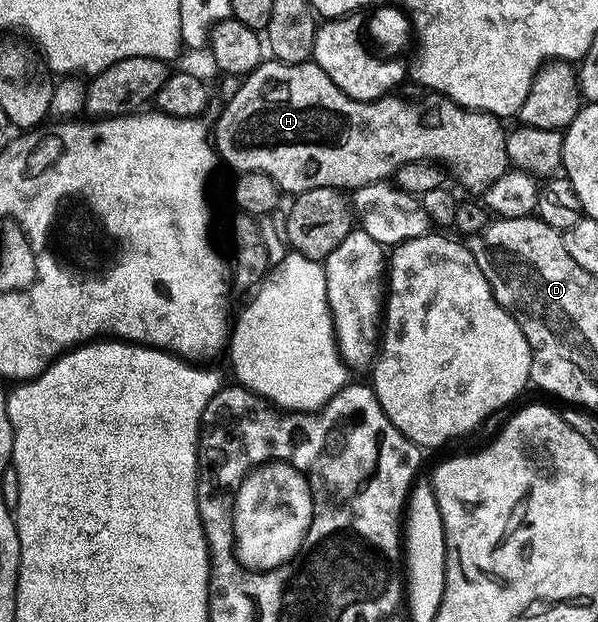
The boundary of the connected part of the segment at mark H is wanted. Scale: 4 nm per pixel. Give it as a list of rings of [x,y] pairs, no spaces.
[[[267,59],[260,63],[259,66],[257,66],[257,68],[255,68],[252,73],[246,74],[246,76],[244,76],[242,80],[238,82],[238,85],[239,90],[237,90],[236,93],[228,99],[227,106],[225,106],[224,109],[220,111],[219,118],[217,118],[215,121],[215,129],[213,125],[213,144],[215,146],[215,152],[217,154],[218,160],[222,162],[222,164],[224,161],[224,163],[227,164],[229,168],[235,169],[234,172],[236,174],[264,173],[265,175],[269,175],[276,183],[279,184],[280,190],[282,190],[284,194],[291,193],[290,195],[298,195],[300,193],[304,193],[305,191],[309,191],[310,189],[316,189],[317,187],[329,187],[330,189],[338,189],[340,191],[354,191],[360,189],[361,187],[365,187],[366,185],[370,185],[372,181],[388,180],[388,178],[390,178],[392,175],[397,174],[399,169],[402,168],[402,166],[405,164],[417,161],[435,163],[441,159],[438,157],[447,157],[448,163],[451,164],[451,167],[449,166],[450,172],[452,173],[453,171],[456,173],[457,176],[459,176],[459,181],[462,184],[462,188],[467,191],[472,185],[485,185],[487,188],[490,188],[490,185],[487,184],[487,181],[489,181],[491,184],[497,183],[497,179],[501,179],[501,175],[505,175],[509,168],[509,162],[507,159],[508,130],[506,128],[503,129],[504,122],[498,117],[494,117],[492,113],[477,113],[474,109],[462,109],[460,105],[458,105],[457,103],[453,103],[451,100],[448,99],[448,97],[436,96],[434,98],[435,102],[433,102],[432,105],[410,105],[409,102],[402,101],[402,99],[399,98],[399,95],[388,95],[386,97],[379,97],[376,101],[358,101],[357,99],[353,99],[349,95],[345,95],[345,91],[341,91],[341,87],[337,87],[333,83],[333,79],[329,79],[329,75],[325,75],[325,71],[321,71],[321,67],[315,64],[314,60],[302,61],[299,65],[286,65],[285,63],[281,63],[280,61],[274,59]]]

